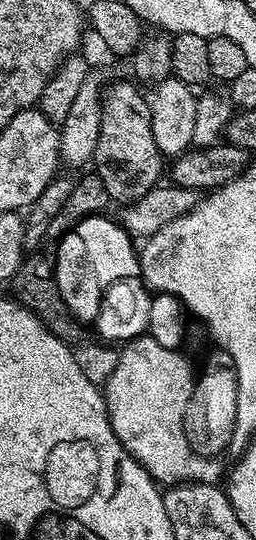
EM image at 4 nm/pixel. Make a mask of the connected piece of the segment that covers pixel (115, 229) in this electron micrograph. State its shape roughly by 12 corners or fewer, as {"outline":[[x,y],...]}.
{"outline":[[103,214],[59,238],[53,277],[93,324],[114,281],[139,277],[133,238]]}

